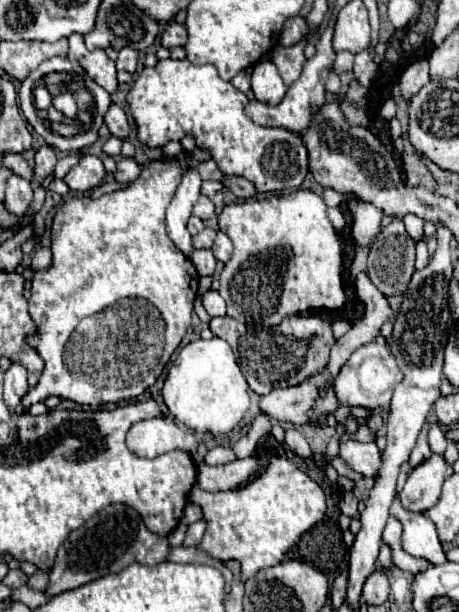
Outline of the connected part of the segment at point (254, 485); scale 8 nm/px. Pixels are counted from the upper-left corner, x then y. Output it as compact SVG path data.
M286 457L270 459L268 469L258 479L236 491L208 493L194 487L190 501L202 507L204 519L208 521L198 549L220 561L238 559L242 563L242 581L254 577L262 567L280 563L286 551L326 515L322 487Z

